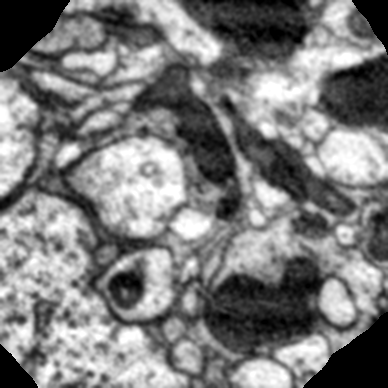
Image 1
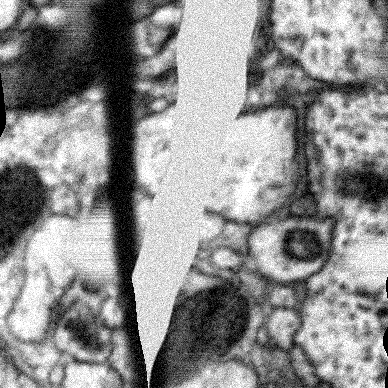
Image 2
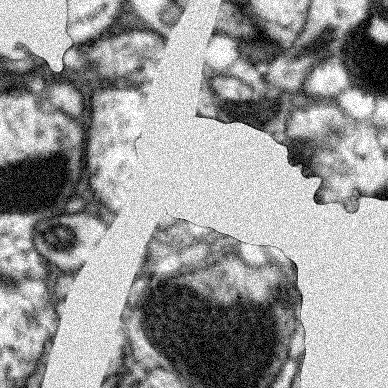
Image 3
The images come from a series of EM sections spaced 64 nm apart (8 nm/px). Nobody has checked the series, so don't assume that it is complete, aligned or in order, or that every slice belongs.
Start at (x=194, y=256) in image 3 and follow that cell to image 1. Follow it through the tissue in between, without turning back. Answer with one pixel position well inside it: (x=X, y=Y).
(x=192, y=265)

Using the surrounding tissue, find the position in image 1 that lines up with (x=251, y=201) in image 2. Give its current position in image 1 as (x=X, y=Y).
(x=148, y=219)

